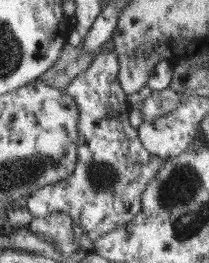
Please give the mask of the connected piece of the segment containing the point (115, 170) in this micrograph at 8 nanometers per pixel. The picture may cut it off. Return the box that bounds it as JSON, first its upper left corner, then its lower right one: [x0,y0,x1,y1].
[27,46,169,241]

